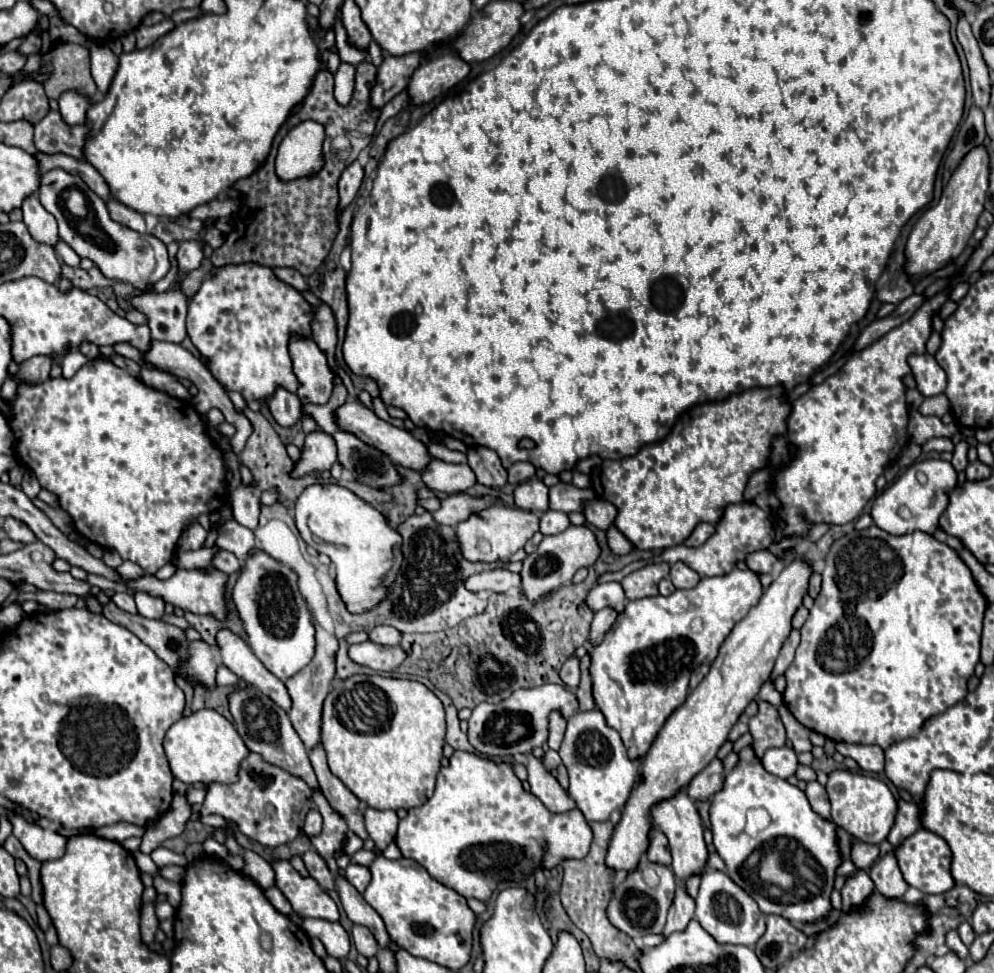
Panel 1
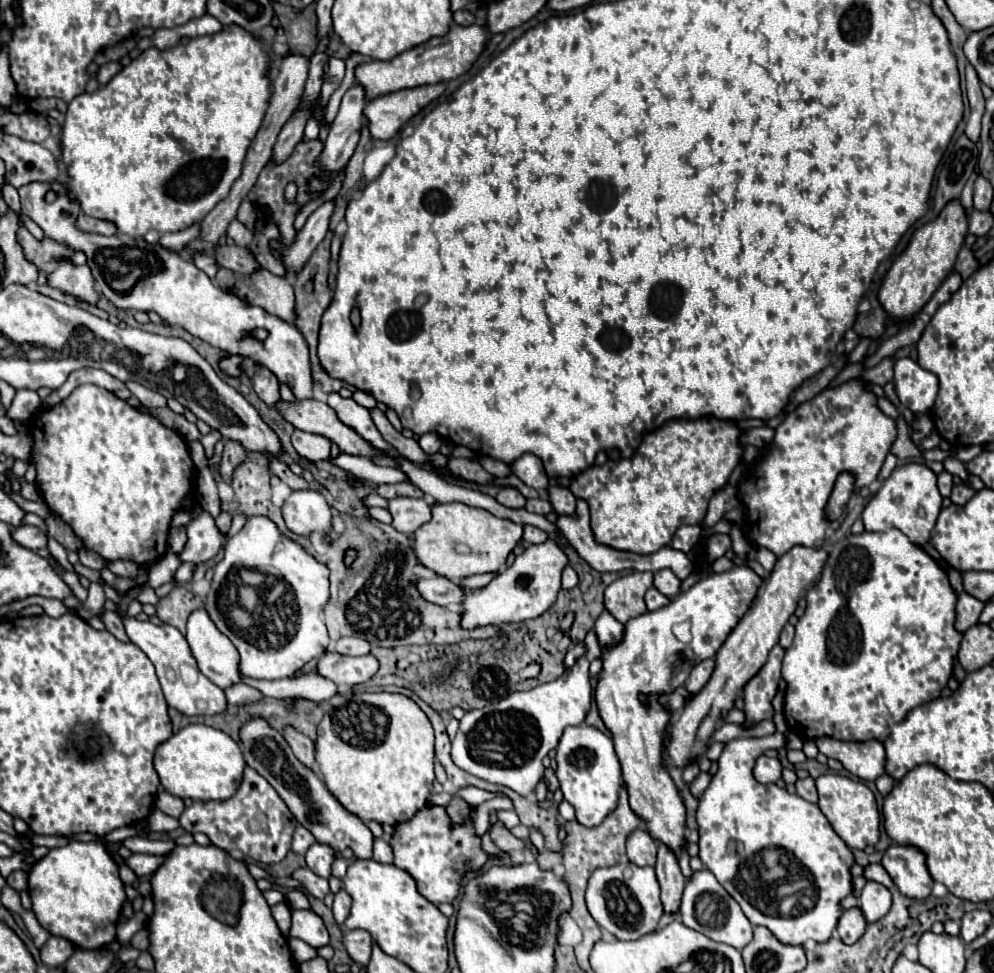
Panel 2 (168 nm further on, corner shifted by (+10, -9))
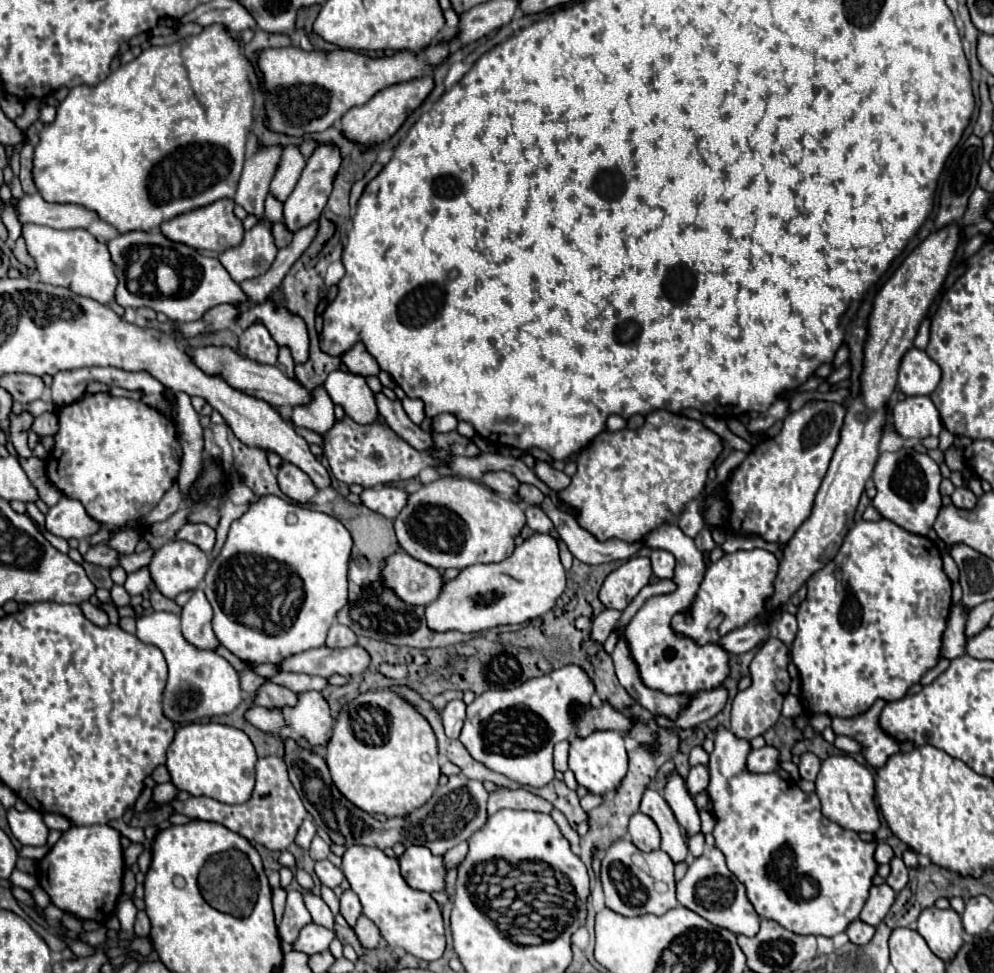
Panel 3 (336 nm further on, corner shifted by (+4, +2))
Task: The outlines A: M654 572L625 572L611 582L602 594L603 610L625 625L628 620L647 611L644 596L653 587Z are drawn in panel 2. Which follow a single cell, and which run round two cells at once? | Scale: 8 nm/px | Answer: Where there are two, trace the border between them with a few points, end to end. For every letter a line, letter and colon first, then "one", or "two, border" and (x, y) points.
A: one

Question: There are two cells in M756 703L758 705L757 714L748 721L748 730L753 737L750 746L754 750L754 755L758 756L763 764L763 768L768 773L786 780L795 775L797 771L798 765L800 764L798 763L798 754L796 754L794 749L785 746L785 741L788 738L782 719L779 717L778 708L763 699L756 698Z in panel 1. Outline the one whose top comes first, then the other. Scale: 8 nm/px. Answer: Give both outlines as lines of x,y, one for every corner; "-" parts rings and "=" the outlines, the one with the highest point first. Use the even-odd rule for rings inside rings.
756,698
757,714
749,719
749,732
753,737
750,744
759,759
767,749
784,747
787,741
785,727
779,717
778,708
763,699
=
786,746
767,749
760,761
768,773
785,780
795,775
800,764
796,751

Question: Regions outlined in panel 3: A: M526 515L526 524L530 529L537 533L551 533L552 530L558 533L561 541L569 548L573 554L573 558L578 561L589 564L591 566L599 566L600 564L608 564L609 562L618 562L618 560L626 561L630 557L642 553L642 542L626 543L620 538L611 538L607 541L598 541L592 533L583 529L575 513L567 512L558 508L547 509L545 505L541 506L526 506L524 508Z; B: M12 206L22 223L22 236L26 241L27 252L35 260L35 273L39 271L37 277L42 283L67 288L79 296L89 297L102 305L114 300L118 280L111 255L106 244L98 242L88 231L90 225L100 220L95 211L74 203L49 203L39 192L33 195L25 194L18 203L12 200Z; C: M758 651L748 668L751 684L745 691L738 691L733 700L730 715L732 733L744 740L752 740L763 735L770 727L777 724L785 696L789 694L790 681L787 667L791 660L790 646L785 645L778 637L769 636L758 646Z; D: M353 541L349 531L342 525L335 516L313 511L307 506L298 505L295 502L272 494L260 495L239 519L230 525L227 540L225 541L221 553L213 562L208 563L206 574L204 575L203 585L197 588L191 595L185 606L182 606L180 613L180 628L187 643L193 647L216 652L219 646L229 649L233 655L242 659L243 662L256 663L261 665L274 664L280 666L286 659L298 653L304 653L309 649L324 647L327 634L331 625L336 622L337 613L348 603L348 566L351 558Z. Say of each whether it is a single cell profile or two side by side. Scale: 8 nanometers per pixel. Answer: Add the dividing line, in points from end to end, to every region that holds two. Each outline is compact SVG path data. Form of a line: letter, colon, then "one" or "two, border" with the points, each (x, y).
A: two, border (541, 506), (540, 508), (550, 520), (554, 529)
B: two, border (22, 224), (24, 222), (32, 222), (58, 229), (85, 228), (87, 230)
C: one
D: two, border (202, 587), (201, 590), (213, 612), (212, 631), (220, 645)

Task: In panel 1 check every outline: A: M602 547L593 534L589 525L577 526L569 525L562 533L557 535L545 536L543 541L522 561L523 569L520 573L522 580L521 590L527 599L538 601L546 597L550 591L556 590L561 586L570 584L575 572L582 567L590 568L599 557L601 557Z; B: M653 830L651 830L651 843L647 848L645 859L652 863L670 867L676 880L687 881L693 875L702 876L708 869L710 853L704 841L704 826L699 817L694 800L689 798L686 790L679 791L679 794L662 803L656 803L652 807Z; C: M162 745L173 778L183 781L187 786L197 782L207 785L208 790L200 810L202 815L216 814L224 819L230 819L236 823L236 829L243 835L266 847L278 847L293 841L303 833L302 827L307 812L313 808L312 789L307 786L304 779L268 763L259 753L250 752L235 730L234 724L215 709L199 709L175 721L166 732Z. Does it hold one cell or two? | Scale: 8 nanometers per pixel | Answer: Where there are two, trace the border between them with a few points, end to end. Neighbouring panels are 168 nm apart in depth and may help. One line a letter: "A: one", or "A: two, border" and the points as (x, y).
A: one
B: two, border (654, 827), (656, 826), (667, 839), (671, 855), (670, 866)
C: two, border (249, 751), (238, 766), (235, 780), (232, 782), (215, 781), (207, 785)

